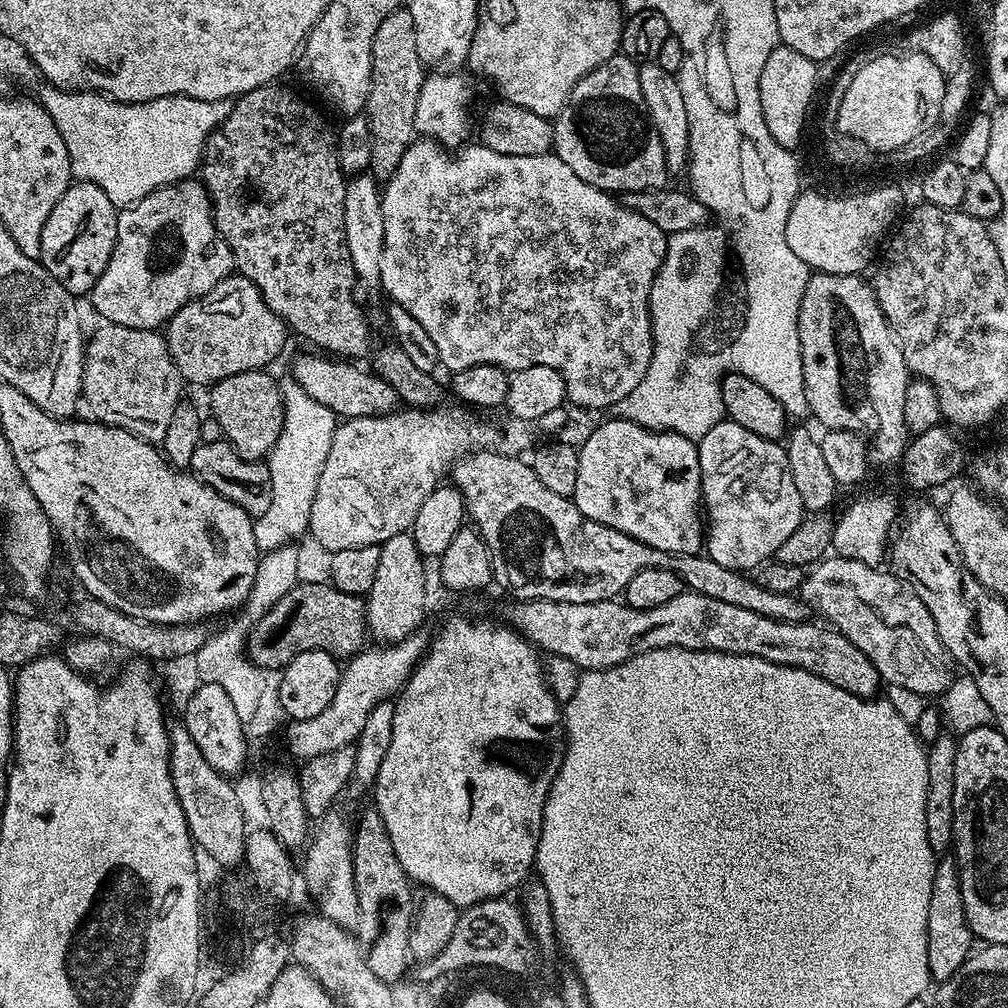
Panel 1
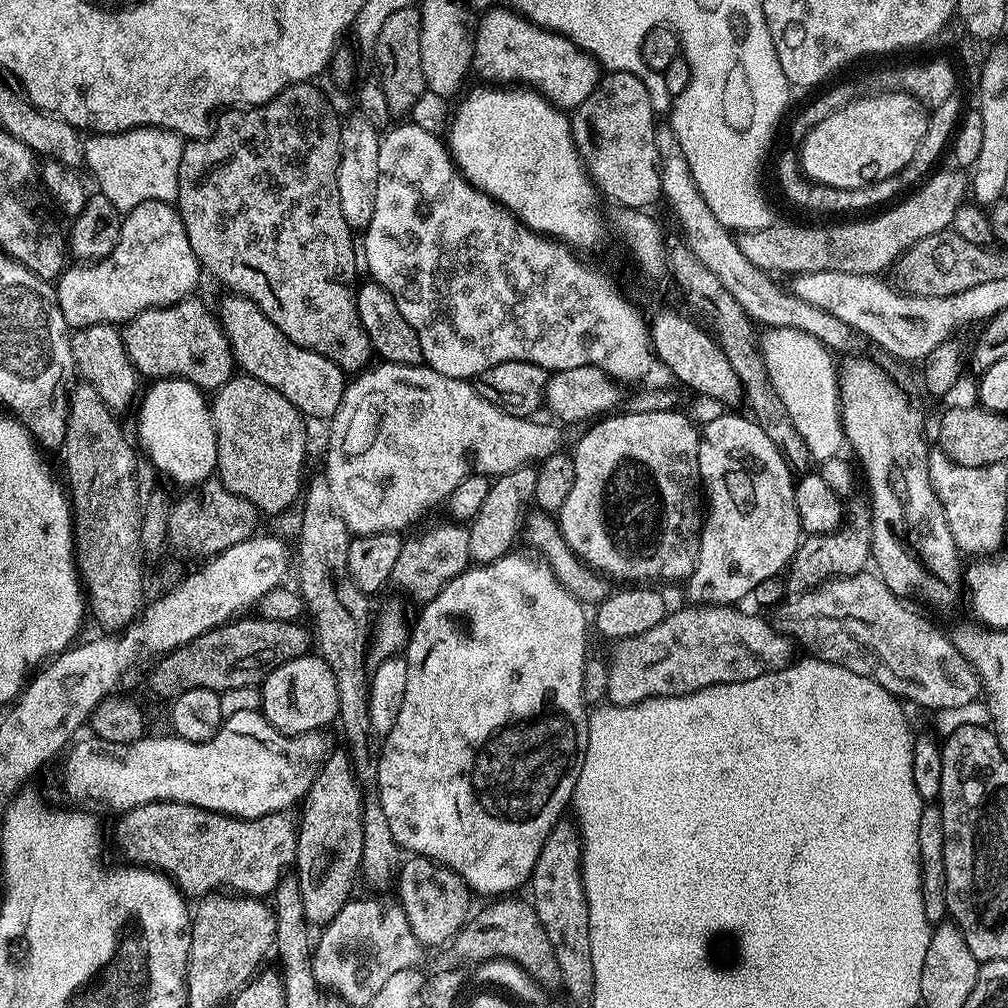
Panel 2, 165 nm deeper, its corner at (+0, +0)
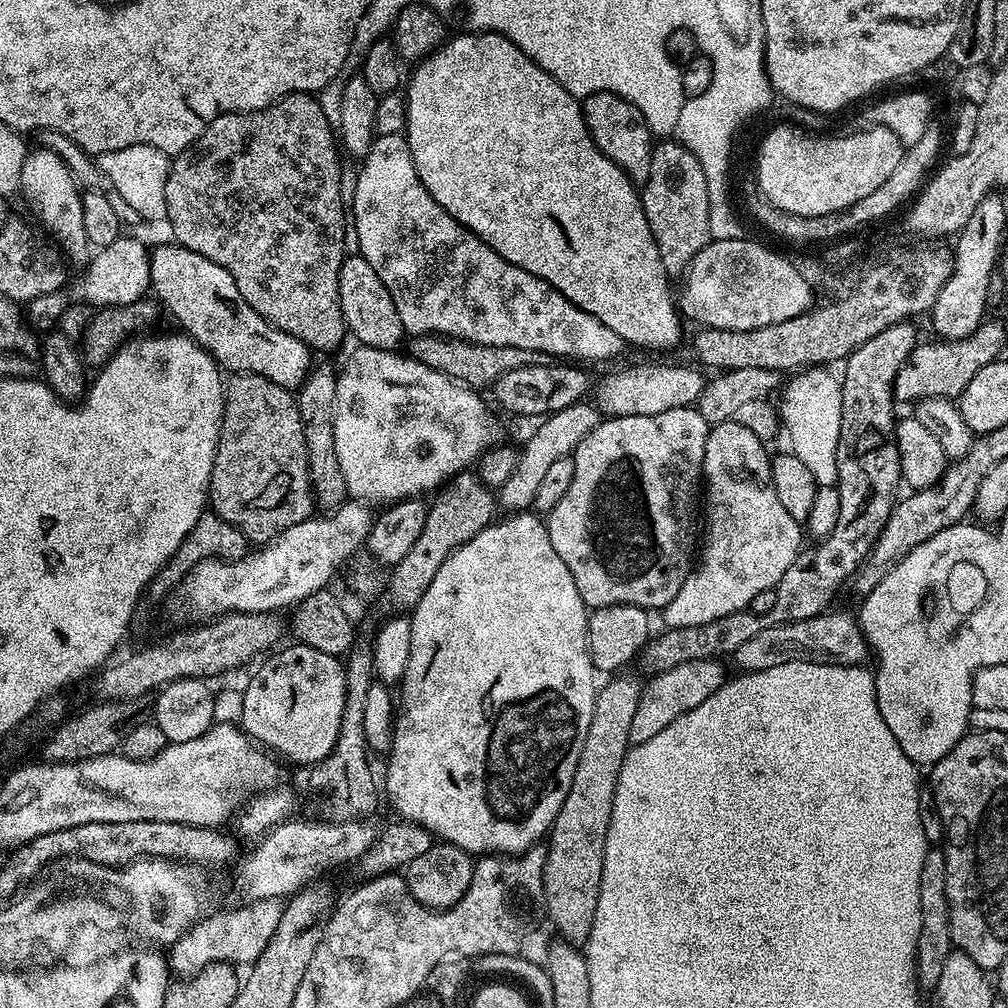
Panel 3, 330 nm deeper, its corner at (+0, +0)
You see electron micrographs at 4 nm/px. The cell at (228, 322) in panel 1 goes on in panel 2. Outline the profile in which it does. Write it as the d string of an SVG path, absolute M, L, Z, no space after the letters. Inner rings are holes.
M196 299L179 300L178 303L170 304L166 308L148 308L142 314L135 316L133 320L127 321L122 332L124 349L131 365L136 368L141 377L185 380L201 390L221 388L227 380L232 379L234 355L232 345L228 341L228 334L218 319L217 313L211 312L202 301Z

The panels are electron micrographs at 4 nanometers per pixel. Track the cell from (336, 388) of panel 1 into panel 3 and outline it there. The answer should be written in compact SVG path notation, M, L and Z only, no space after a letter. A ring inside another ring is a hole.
M169 242L151 249L150 278L151 291L153 293L156 291L155 299L161 305L164 303L168 307L169 314L184 327L181 329L203 346L212 359L229 373L264 376L270 382L289 390L299 389L304 383L314 364L313 353L308 345L268 324L266 318L262 318L262 314L258 314L258 310L254 310L254 306L250 306L246 298L242 298L242 294L238 294L234 278L230 278L230 274L222 266L210 262L210 258L202 258L202 254L194 250L183 248L181 244Z

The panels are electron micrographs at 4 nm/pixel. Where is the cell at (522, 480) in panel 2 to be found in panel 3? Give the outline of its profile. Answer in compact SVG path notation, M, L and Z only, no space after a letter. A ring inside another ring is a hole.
M581 402L566 406L566 410L558 410L550 416L545 416L532 432L532 437L519 449L514 474L506 478L506 482L498 489L498 504L505 513L515 514L532 508L534 494L542 483L542 478L548 473L550 465L558 458L572 456L576 447L599 426L602 413L595 403Z

